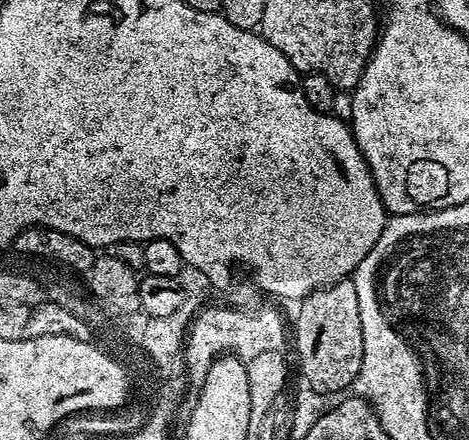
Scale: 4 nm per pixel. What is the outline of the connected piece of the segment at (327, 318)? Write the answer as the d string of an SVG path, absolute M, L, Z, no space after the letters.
M343 278L340 282L335 282L331 286L323 286L319 290L308 294L306 298L298 303L299 311L295 314L295 350L299 353L299 366L303 369L305 382L321 393L346 391L354 387L357 372L361 372L361 360L363 359L363 333L361 332L361 304L357 304L357 288L351 278Z

